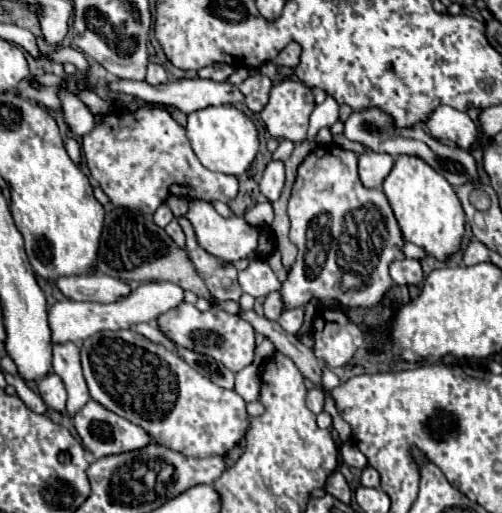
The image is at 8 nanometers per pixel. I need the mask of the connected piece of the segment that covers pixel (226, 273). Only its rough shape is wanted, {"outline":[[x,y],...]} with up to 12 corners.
{"outline":[[187,218],[189,260],[209,292],[219,300],[239,300],[243,290],[229,262],[195,246]]}

